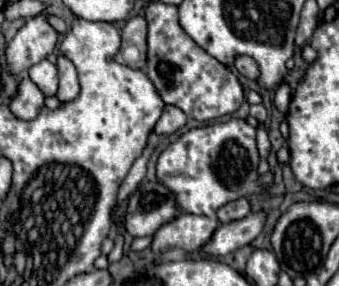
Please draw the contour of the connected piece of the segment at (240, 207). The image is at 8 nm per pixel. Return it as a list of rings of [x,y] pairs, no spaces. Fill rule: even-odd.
[[[241,197],[237,201],[223,205],[217,211],[217,219],[219,219],[219,223],[229,223],[229,221],[235,221],[235,219],[243,219],[245,215],[249,215],[249,211],[251,211],[249,197]]]

